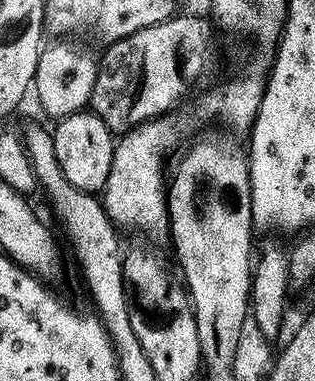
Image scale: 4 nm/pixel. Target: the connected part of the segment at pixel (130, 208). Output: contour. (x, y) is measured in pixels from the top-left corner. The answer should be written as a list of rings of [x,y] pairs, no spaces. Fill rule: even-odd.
[[[151,118],[114,144],[111,178],[105,188],[105,208],[111,221],[120,228],[140,227],[143,231],[151,231],[156,227],[159,231],[168,230],[168,188],[165,186],[165,175],[163,179],[163,154],[170,147],[177,146],[179,135],[187,131],[185,124],[169,118]]]

